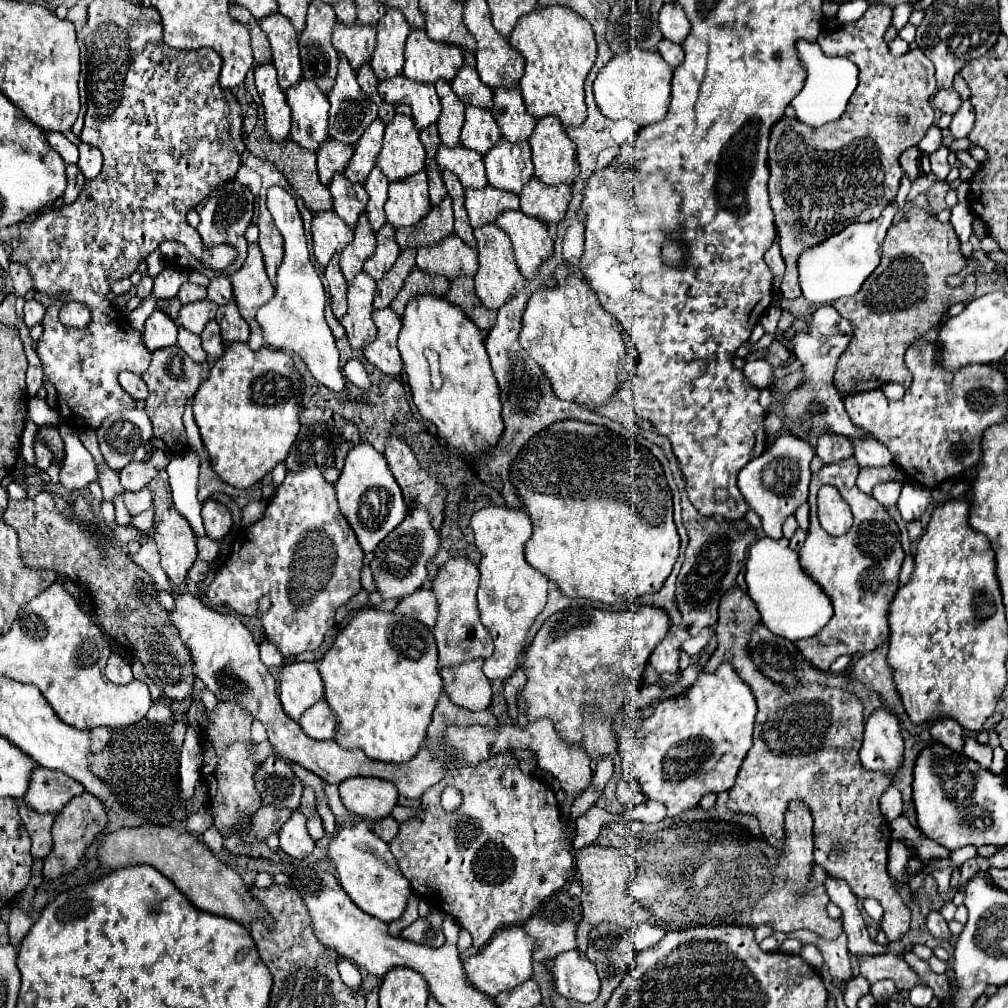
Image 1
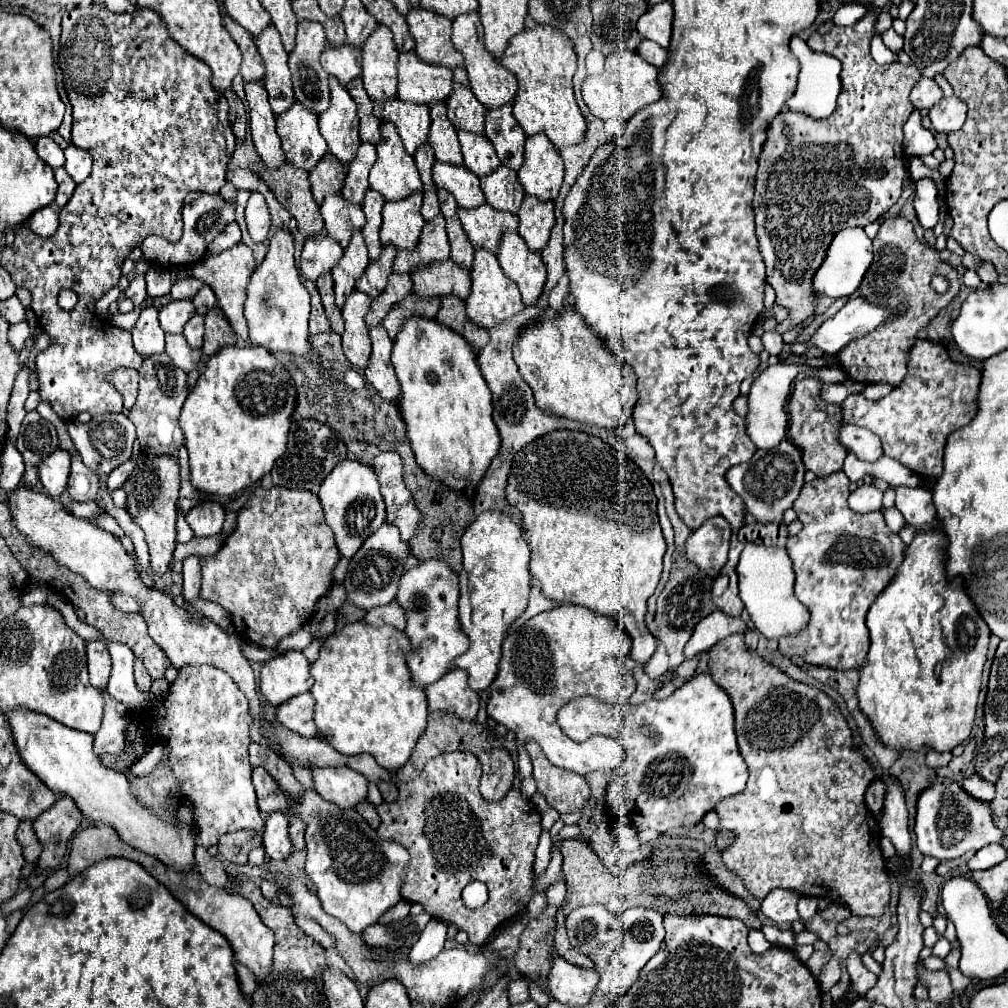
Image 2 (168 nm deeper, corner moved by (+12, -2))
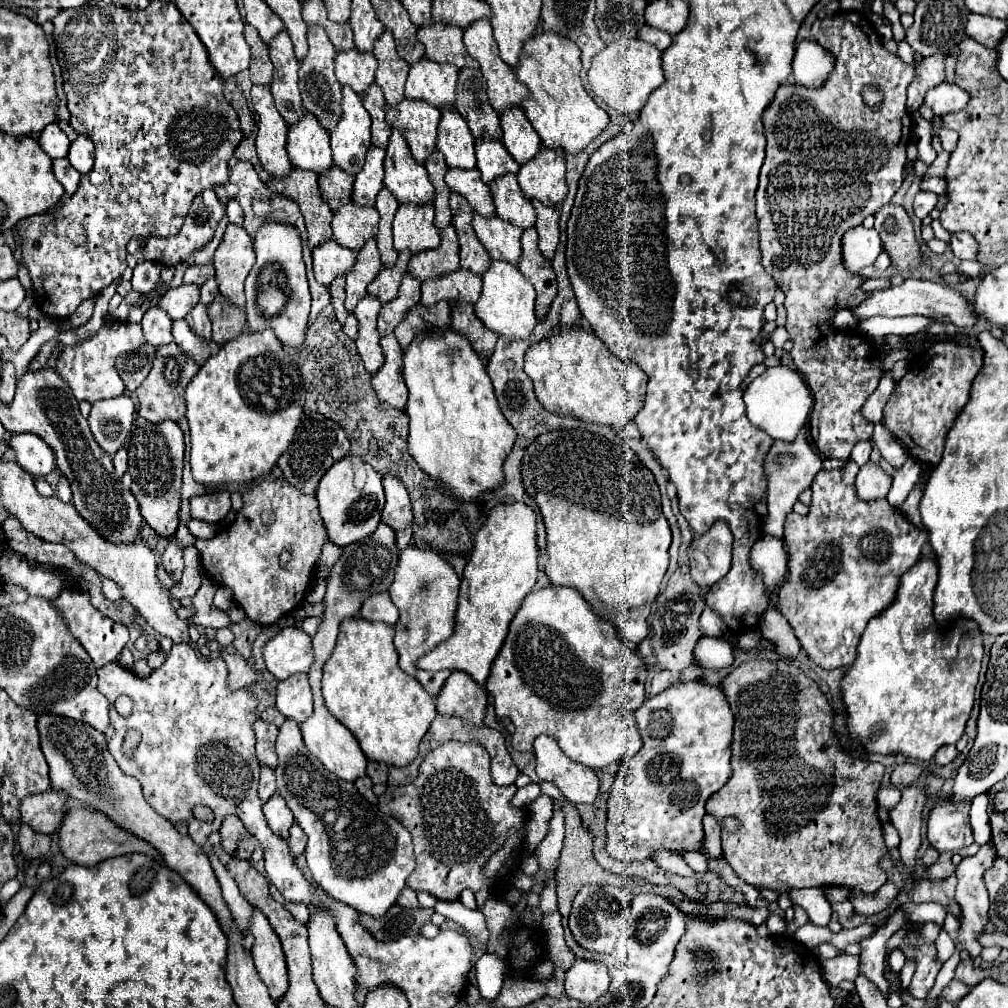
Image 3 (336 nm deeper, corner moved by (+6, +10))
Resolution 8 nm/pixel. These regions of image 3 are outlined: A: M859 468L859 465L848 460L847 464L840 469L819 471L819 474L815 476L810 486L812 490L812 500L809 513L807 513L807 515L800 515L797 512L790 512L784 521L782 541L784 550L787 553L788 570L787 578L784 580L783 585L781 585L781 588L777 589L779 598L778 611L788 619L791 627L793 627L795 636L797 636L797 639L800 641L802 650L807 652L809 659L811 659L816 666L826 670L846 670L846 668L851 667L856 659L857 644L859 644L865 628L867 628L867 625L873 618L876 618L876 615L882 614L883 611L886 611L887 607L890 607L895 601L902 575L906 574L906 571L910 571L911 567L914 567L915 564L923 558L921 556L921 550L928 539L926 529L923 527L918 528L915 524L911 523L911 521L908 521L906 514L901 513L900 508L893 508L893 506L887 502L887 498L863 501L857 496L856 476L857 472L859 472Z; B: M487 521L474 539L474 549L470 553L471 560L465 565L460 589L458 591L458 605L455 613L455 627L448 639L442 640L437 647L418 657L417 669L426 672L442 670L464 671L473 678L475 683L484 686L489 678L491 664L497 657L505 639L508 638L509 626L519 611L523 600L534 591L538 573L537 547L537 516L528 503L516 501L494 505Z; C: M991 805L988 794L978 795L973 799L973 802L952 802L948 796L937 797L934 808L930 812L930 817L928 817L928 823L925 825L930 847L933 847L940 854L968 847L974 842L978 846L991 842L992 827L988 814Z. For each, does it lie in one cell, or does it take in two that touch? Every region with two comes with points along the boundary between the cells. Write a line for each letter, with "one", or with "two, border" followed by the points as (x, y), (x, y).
A: one
B: one
C: two, border (970, 802), (967, 813), (974, 841)

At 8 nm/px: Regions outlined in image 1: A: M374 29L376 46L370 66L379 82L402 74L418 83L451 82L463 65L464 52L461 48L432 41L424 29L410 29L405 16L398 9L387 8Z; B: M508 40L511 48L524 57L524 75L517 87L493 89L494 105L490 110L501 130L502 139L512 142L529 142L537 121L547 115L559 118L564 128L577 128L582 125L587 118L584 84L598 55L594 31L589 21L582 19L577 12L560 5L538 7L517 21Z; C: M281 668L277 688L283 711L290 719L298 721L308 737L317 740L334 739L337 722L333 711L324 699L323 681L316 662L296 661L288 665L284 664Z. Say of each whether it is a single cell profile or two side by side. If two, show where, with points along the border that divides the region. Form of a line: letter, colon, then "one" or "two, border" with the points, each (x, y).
A: two, border (411, 29), (405, 42), (402, 73)
B: two, border (517, 86), (524, 107), (538, 119)
C: two, border (323, 698), (321, 697), (314, 704), (311, 704), (300, 715), (298, 720)

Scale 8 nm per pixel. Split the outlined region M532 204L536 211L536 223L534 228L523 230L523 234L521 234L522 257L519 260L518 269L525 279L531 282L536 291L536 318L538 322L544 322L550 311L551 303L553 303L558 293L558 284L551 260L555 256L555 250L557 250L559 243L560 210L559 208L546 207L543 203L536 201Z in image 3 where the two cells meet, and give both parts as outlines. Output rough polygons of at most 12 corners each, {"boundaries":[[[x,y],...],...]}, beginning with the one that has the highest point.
{"boundaries":[[[536,201],[538,247],[551,261],[559,243],[560,210]],[[535,228],[523,230],[518,269],[536,291],[544,322],[558,293],[551,261]]]}

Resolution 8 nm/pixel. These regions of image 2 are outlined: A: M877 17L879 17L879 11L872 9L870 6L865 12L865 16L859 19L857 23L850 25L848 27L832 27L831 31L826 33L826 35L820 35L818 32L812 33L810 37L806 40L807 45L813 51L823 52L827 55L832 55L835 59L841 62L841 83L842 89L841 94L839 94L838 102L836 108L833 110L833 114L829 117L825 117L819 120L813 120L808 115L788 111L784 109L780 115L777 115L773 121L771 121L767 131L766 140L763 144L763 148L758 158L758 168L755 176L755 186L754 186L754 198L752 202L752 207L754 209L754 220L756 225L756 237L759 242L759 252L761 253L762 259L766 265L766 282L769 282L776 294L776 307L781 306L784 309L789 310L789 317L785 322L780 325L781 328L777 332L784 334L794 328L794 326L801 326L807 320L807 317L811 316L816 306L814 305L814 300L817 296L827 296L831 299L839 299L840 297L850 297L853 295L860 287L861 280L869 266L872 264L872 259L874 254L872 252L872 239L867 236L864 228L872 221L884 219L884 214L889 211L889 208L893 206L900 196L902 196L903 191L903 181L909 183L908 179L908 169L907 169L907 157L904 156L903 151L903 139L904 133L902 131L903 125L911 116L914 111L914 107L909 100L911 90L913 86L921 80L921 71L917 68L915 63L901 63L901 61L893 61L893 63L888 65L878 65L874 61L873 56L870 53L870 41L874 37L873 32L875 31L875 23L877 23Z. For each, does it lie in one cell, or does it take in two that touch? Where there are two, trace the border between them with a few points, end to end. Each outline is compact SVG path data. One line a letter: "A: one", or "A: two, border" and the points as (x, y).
A: two, border (864, 227), (845, 226), (832, 237), (811, 277), (810, 286), (816, 296)

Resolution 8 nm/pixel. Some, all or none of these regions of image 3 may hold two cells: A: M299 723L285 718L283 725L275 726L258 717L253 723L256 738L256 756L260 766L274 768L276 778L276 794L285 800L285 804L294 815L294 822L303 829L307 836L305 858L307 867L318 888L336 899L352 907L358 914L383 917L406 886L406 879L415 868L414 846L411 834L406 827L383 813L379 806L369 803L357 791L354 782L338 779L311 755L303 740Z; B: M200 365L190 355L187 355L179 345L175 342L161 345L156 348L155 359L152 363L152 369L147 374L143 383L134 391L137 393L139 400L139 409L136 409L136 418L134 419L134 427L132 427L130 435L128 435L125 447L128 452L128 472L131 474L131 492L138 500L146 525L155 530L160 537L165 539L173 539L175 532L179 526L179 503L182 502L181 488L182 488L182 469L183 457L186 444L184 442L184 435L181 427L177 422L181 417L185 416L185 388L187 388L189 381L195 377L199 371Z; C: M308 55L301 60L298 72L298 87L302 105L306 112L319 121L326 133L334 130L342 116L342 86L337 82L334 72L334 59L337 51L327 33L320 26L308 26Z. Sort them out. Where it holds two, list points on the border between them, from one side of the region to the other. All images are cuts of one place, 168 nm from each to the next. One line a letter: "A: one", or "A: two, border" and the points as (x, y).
A: two, border (278, 726), (274, 743), (276, 760), (274, 768)
B: two, border (137, 415), (143, 416), (151, 422), (158, 422), (164, 418), (171, 418), (176, 422)
C: one

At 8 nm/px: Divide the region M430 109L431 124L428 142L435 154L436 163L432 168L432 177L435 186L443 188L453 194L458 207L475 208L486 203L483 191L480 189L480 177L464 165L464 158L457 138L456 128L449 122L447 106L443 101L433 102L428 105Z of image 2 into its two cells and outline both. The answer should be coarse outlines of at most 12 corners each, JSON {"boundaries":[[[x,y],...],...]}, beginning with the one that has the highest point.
{"boundaries":[[[446,103],[428,106],[435,160],[464,164]],[[436,161],[435,186],[458,207],[486,203],[480,177],[466,165]]]}

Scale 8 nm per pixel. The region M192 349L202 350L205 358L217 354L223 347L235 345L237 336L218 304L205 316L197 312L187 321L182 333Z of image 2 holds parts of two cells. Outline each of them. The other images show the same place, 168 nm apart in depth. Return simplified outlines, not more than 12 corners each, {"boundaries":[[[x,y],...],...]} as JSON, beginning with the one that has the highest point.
{"boundaries":[[[218,304],[204,316],[205,358],[235,345],[237,336]],[[204,316],[187,321],[182,334],[192,349],[202,350]]]}

